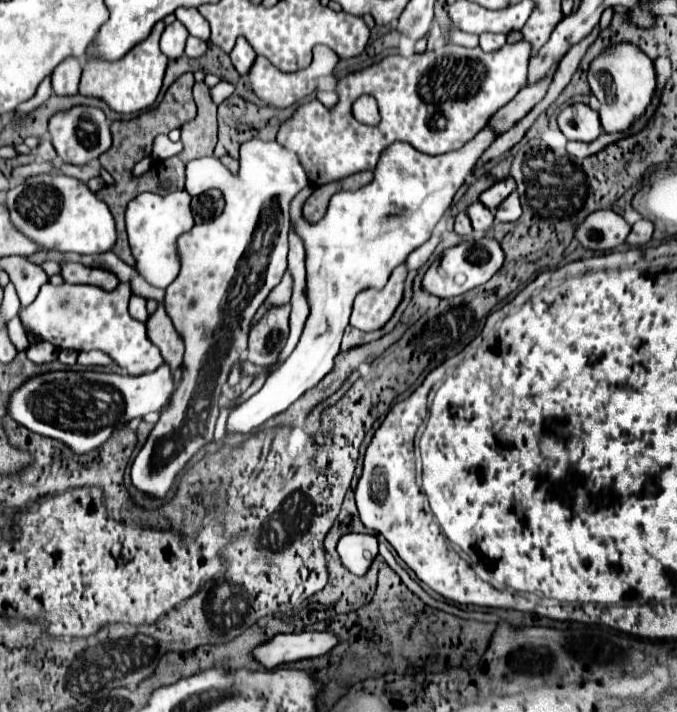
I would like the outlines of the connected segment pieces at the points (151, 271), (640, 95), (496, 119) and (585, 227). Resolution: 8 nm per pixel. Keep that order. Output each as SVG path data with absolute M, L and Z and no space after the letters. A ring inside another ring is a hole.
M173 191L169 195L155 195L155 193L141 193L127 205L125 211L125 225L129 235L131 255L135 259L135 271L147 279L151 285L169 285L175 281L179 273L179 257L175 241L181 233L193 227L193 213L191 213L191 199L189 193Z
M621 41L607 45L587 69L587 81L593 95L599 99L599 117L601 125L607 133L625 131L633 125L637 117L641 117L651 103L655 91L655 69L653 61L639 51L633 43Z
M553 67L543 81L539 81L539 83L535 83L535 85L529 85L529 87L523 87L505 107L501 107L501 109L491 117L489 125L495 129L497 135L501 135L501 133L505 133L507 129L511 129L535 103L539 103L539 101L543 99L545 91L547 91L547 87L549 87L549 83L551 83L551 77L553 77L555 69L557 69L557 67Z
M599 209L587 215L577 229L575 237L585 249L593 251L609 251L621 243L625 243L625 237L629 235L631 225L625 223L621 215L617 215L613 209Z

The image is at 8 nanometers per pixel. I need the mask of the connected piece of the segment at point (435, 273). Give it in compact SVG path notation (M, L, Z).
M479 237L479 239L461 241L459 245L445 249L443 255L439 259L435 259L427 267L421 285L431 295L443 297L443 299L449 299L449 297L455 297L455 295L463 295L463 293L487 283L499 271L499 267L503 265L503 259L505 259L505 255L503 255L499 243L495 239L491 239L491 237L489 239L487 237Z

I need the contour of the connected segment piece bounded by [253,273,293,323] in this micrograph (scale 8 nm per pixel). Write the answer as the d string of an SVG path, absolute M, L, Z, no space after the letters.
M285 273L283 275L283 279L281 279L281 283L269 293L269 297L267 297L267 301L263 303L263 307L257 311L257 315L255 315L255 319L253 319L253 323L257 323L257 319L271 307L271 305L283 305L283 303L289 303L289 299L291 299L291 275L289 273Z

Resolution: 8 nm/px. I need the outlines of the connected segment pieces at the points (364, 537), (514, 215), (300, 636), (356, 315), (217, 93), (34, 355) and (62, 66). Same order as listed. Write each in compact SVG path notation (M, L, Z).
M347 533L339 539L337 551L343 565L351 573L365 575L367 567L377 555L377 537L369 533Z
M513 191L497 209L495 209L495 219L499 221L517 221L521 217L521 205L519 205L519 195Z
M303 631L303 633L277 633L269 641L253 649L253 659L265 669L273 669L281 663L291 663L307 657L319 657L335 647L335 635Z
M399 265L391 273L387 285L381 291L375 289L361 291L353 303L351 325L361 331L375 331L383 327L391 319L397 305L401 303L405 275L407 275L405 265Z
M219 81L215 87L211 87L211 101L215 101L215 103L219 105L219 103L221 103L223 99L227 99L233 91L235 91L235 87L233 87L231 83Z
M37 341L35 345L29 345L27 355L35 363L47 363L47 361L57 359L57 349L47 341Z
M67 57L53 71L53 91L57 95L73 95L79 89L81 79L81 61L77 57Z

